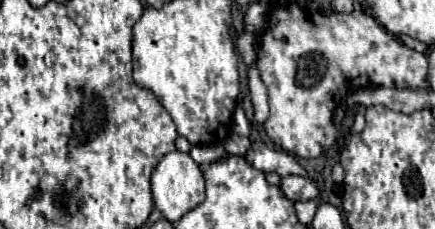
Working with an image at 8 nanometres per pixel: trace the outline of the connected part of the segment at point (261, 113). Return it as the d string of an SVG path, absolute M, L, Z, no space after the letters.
M252 63L248 67L248 89L250 89L250 99L254 105L254 117L258 123L264 123L268 119L268 93L266 93L266 85L260 79L260 73L256 69L256 63Z

